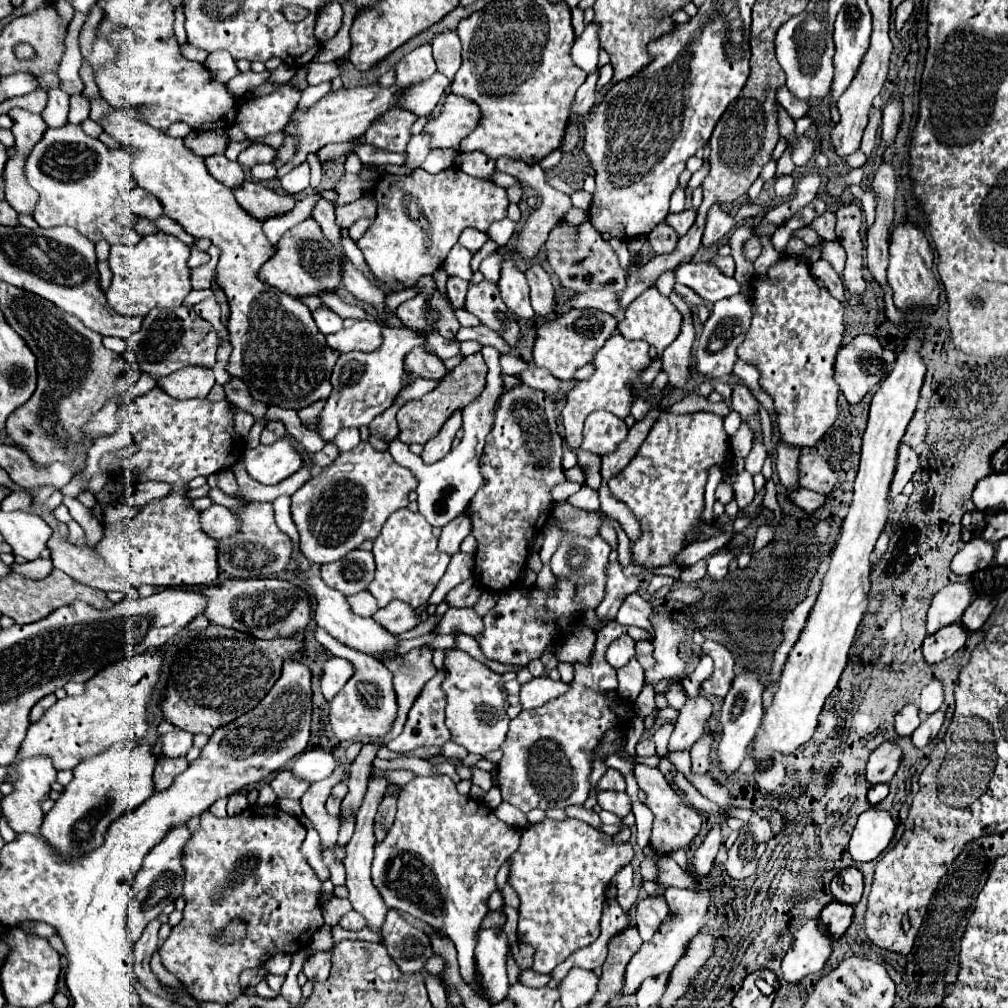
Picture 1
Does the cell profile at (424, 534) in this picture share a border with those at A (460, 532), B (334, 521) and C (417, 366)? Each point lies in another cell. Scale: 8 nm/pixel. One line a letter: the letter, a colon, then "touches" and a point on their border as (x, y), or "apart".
A: touches (439, 551)
B: touches (385, 521)
C: apart

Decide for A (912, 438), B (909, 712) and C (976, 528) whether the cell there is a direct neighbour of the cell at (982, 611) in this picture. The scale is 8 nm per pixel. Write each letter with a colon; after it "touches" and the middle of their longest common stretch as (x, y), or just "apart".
A: apart
B: apart
C: apart

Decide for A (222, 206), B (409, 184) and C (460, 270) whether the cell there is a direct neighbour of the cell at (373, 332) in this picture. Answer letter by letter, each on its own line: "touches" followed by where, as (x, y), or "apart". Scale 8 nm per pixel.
A: touches (329, 346)
B: apart
C: apart

